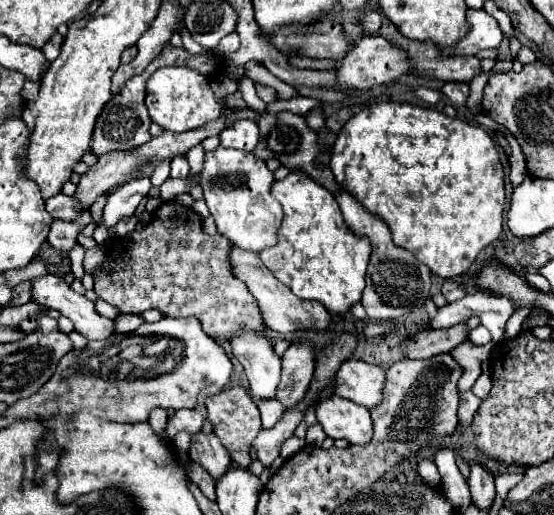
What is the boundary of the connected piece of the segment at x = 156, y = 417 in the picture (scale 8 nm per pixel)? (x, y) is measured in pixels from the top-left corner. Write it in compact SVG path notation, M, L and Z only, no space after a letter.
M159 407L159 409L153 409L151 411L151 417L149 417L149 423L151 423L151 427L161 435L161 431L163 431L163 427L161 425L165 425L165 421L167 421L167 411L163 409L163 407Z

